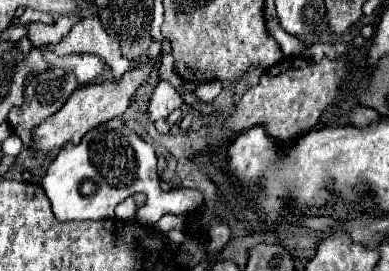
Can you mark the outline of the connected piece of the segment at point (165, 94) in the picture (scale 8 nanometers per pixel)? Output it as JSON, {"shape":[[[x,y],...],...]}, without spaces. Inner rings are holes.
{"shape":[[[160,78],[156,88],[152,90],[150,102],[148,102],[148,116],[152,122],[156,120],[164,120],[172,110],[182,106],[182,98],[176,92],[176,88],[170,84],[168,78]]]}

